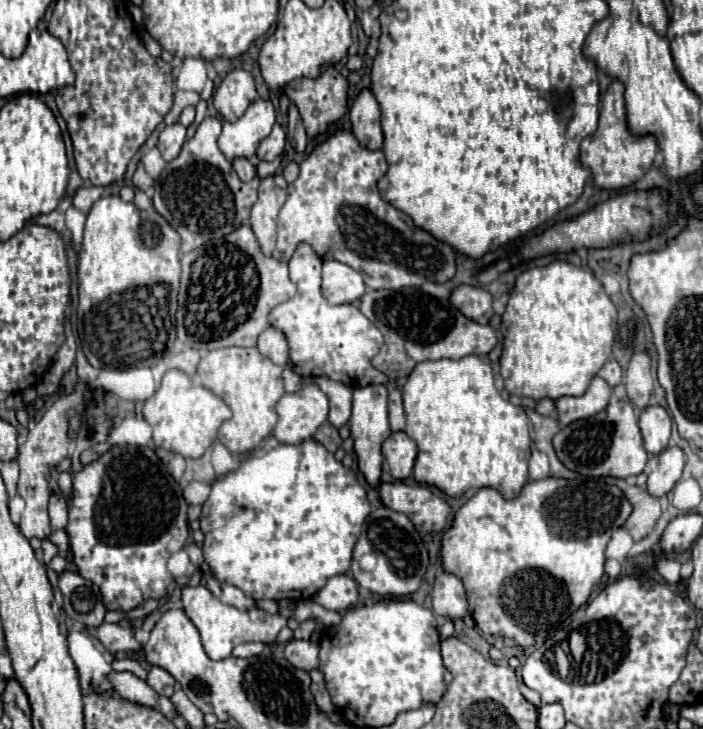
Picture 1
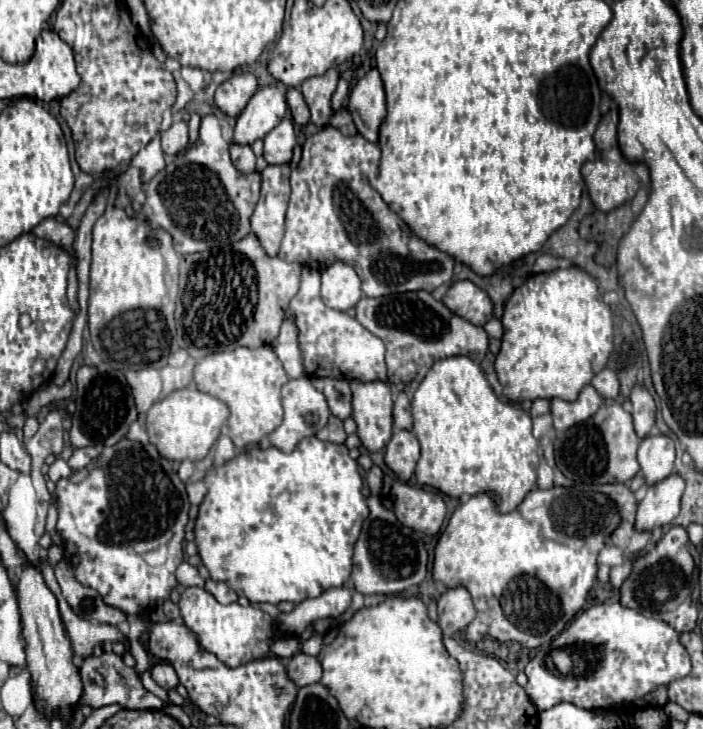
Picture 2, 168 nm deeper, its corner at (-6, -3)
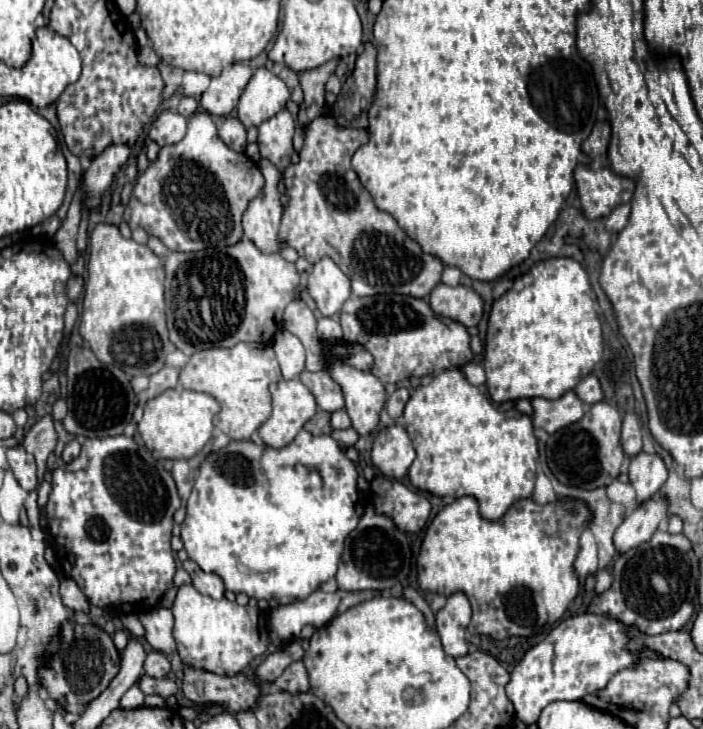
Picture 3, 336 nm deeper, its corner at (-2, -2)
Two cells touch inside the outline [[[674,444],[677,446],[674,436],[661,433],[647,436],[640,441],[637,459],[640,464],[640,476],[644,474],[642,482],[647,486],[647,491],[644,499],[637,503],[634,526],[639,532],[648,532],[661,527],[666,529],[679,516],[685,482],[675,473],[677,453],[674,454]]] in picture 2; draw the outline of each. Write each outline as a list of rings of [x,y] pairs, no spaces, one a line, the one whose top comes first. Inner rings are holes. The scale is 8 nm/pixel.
[[[655,433],[641,439],[637,450],[640,476],[644,474],[642,482],[645,486],[662,483],[662,480],[675,473],[674,436]]]
[[[672,473],[662,483],[647,486],[644,499],[637,503],[635,528],[639,532],[655,528],[668,528],[679,516],[685,482],[677,473]]]

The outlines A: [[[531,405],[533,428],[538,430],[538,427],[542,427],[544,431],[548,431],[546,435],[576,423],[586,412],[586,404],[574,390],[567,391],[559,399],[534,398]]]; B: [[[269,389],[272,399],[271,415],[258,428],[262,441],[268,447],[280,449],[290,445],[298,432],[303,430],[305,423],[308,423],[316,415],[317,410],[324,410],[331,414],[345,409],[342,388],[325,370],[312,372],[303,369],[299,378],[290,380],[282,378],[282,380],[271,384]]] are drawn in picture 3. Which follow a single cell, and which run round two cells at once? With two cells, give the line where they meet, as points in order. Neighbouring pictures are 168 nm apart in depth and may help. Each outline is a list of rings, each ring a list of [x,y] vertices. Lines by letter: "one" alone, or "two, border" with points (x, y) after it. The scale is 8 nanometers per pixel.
A: one
B: two, border (299, 377), (300, 381), (315, 399), (319, 409)

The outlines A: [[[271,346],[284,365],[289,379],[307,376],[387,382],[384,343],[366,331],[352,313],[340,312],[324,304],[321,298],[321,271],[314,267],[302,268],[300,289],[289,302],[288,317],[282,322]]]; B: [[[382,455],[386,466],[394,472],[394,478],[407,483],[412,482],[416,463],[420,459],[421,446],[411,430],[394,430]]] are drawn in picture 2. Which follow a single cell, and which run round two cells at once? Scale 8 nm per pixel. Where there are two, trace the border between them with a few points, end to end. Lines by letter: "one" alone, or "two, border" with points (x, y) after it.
A: two, border (288, 315), (290, 314), (294, 318), (298, 332), (298, 345), (306, 375)
B: one

